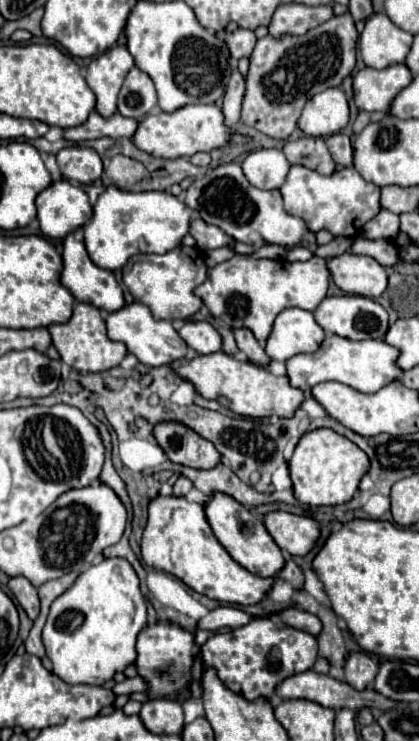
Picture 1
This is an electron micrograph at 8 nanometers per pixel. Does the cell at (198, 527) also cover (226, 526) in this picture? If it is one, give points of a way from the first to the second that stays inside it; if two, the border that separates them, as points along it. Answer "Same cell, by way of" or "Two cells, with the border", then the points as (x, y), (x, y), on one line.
Two cells, with the border (204, 506), (207, 522), (209, 522), (215, 538), (227, 550), (231, 558), (257, 576), (275, 577)

